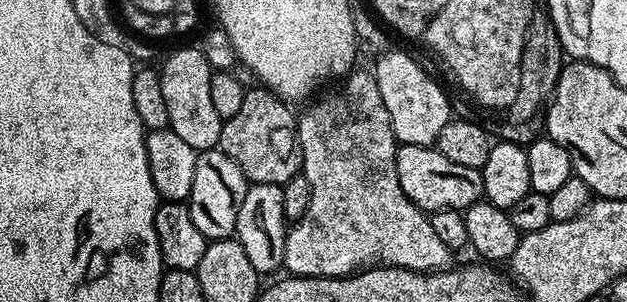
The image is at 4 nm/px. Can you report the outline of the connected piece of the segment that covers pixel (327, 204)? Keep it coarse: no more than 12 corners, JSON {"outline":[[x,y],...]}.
{"outline":[[375,73],[299,115],[310,208],[283,269],[454,258],[402,192]]}

